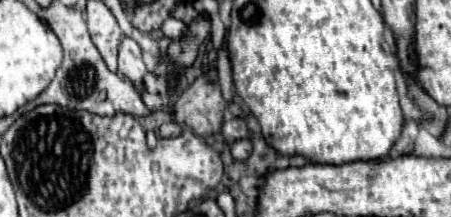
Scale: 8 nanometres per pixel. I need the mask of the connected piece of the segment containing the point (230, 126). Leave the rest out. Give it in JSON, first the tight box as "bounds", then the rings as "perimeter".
{"bounds":[222,117,248,143],"perimeter":[[[234,117],[234,119],[226,121],[226,123],[222,125],[222,137],[226,139],[226,143],[234,143],[234,141],[238,141],[238,139],[248,137],[246,121],[240,119],[240,117]]]}

